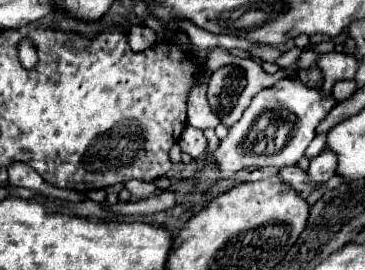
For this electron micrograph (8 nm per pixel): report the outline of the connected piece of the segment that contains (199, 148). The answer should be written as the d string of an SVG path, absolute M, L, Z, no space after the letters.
M186 126L184 134L178 140L178 146L182 148L182 152L190 154L196 160L206 152L206 138L204 138L202 130L198 130L194 126Z

